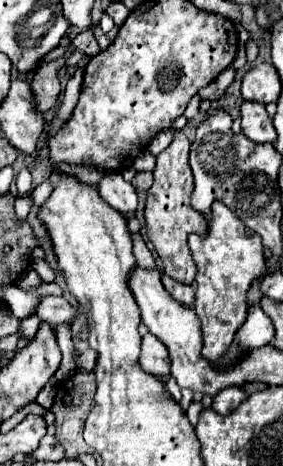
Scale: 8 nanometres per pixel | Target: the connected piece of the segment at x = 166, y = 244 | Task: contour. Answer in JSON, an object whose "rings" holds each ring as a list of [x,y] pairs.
{"rings":[[[174,131],[172,143],[156,157],[154,167],[154,185],[148,191],[146,199],[146,229],[148,237],[156,247],[156,253],[162,257],[164,273],[180,283],[192,283],[196,277],[196,263],[192,259],[192,253],[188,249],[188,235],[200,233],[204,235],[208,229],[208,221],[202,213],[192,209],[190,205],[190,193],[192,193],[192,171],[188,165],[188,151],[190,141],[184,135],[184,131]]]}

